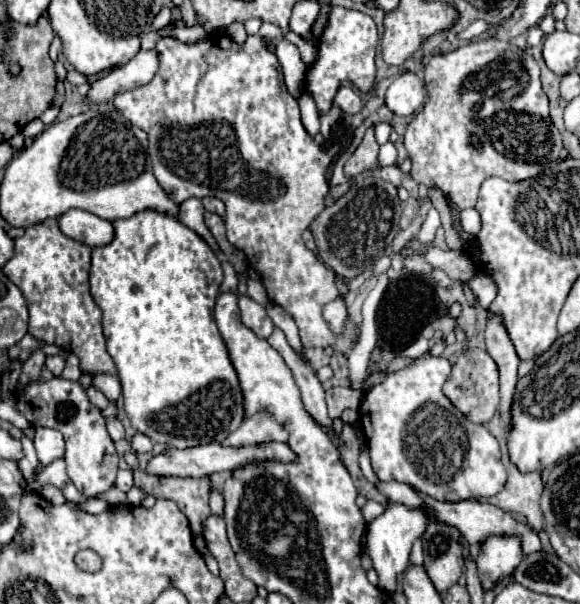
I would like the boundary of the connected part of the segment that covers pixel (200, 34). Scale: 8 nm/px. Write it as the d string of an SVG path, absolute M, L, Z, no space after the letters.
M168 24L164 30L160 30L158 32L160 36L174 36L176 40L180 40L180 42L186 42L186 44L194 44L194 42L198 42L198 40L204 40L204 38L208 38L208 32L200 26L200 24L196 24L196 26L182 26L182 28L178 28L178 26L174 26L174 24Z

